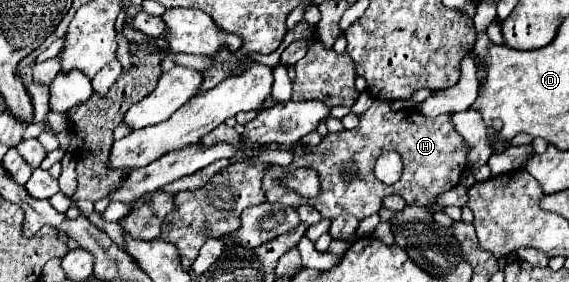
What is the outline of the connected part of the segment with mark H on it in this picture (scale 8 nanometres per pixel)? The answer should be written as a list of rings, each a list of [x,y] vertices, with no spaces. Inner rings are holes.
[[[374,100],[374,104],[360,116],[360,126],[354,130],[344,130],[338,134],[328,134],[320,146],[298,146],[294,150],[292,168],[312,168],[320,176],[320,194],[310,204],[332,220],[338,214],[354,214],[364,220],[376,214],[382,206],[382,198],[390,194],[400,194],[408,204],[432,208],[436,198],[454,186],[458,186],[460,176],[468,168],[468,144],[454,130],[450,114],[446,118],[426,118],[416,110],[392,110],[388,102]],[[386,150],[394,150],[402,156],[404,174],[394,186],[378,186],[374,176],[374,162]]]

